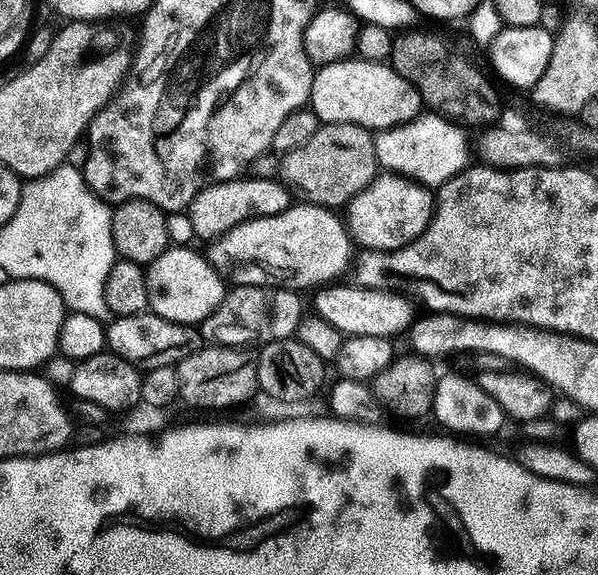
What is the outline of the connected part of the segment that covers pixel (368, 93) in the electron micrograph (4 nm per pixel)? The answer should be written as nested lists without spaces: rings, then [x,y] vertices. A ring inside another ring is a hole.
[[[353,56],[342,62],[319,67],[312,75],[310,109],[319,116],[321,123],[349,122],[379,132],[409,122],[421,113],[420,93],[390,64],[367,62]]]

